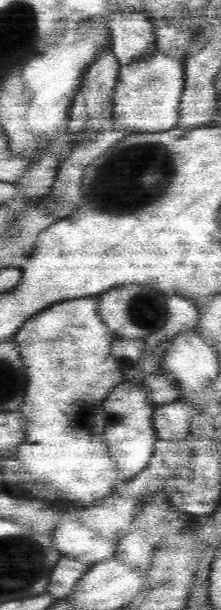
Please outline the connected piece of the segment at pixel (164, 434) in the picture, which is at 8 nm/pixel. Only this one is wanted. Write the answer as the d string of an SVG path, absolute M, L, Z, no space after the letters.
M185 402L157 406L153 426L159 440L183 440L189 434L189 406Z

